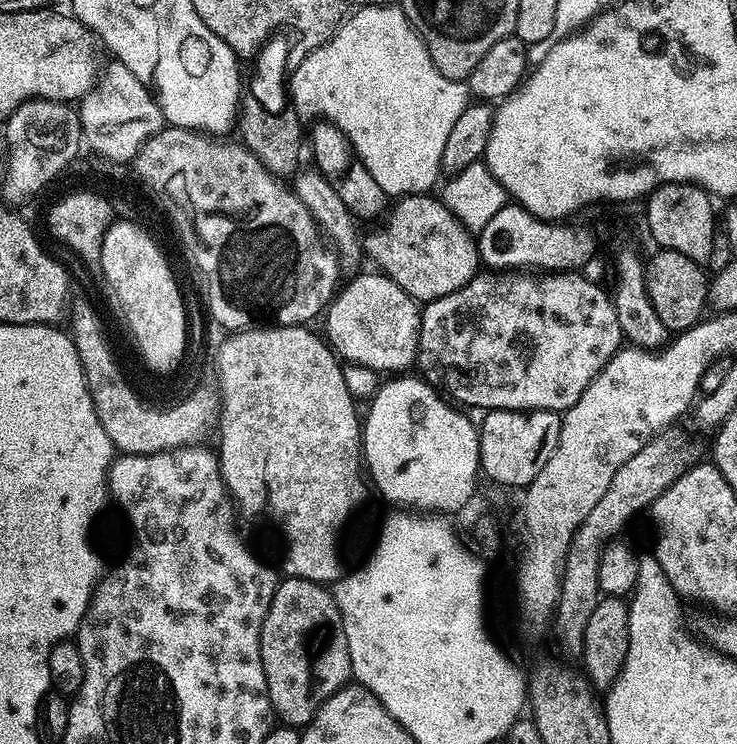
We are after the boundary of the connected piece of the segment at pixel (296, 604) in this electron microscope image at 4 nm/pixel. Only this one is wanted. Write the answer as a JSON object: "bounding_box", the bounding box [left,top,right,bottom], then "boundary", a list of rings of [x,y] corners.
{"bounding_box":[260,576,352,728],"boundary":[[[284,576],[277,583],[276,593],[260,627],[260,649],[273,713],[287,727],[303,728],[329,697],[352,680],[350,646],[346,642],[346,630],[336,597],[325,585],[315,584],[306,578]]]}

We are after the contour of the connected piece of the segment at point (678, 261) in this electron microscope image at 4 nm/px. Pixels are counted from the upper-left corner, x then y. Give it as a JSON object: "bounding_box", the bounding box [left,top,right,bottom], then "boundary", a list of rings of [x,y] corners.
{"bounding_box":[644,248,710,334],"boundary":[[[660,248],[647,261],[644,269],[648,297],[658,314],[662,318],[662,326],[668,328],[669,333],[679,334],[687,328],[699,324],[705,315],[704,304],[710,300],[710,280],[705,269],[696,261],[686,258],[686,254],[678,254],[669,248]]]}

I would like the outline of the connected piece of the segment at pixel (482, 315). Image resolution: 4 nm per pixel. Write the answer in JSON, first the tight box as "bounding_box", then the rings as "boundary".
{"bounding_box":[415,272,622,413],"boundary":[[[561,272],[559,274],[544,274],[541,275],[539,278],[541,280],[535,280],[535,275],[532,274],[520,274],[517,280],[498,280],[496,277],[497,275],[494,274],[478,274],[476,277],[472,279],[466,286],[462,286],[458,290],[454,290],[454,294],[446,294],[442,298],[438,298],[437,300],[429,300],[427,303],[423,305],[422,311],[420,313],[420,337],[418,338],[418,346],[416,347],[416,363],[415,367],[417,369],[420,368],[419,375],[422,377],[424,375],[424,380],[428,384],[433,384],[436,389],[439,390],[441,393],[447,394],[457,405],[465,406],[464,404],[469,404],[472,408],[480,408],[479,410],[491,410],[493,408],[511,408],[513,410],[539,410],[541,412],[558,412],[558,413],[565,413],[568,411],[570,406],[574,406],[574,402],[578,402],[578,398],[582,398],[582,394],[586,390],[586,386],[590,386],[590,382],[598,373],[603,370],[606,366],[606,362],[609,358],[619,352],[622,347],[622,333],[620,327],[618,326],[618,318],[616,317],[616,311],[612,306],[612,300],[609,296],[607,291],[603,292],[602,289],[599,288],[596,284],[591,284],[590,281],[584,277],[584,274],[577,274],[576,272]]]}

